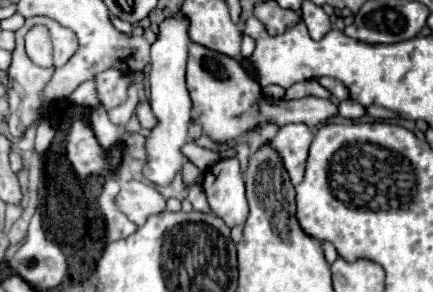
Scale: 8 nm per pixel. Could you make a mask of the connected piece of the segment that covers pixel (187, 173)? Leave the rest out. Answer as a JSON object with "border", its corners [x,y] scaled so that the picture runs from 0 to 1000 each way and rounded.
{"border":[[[427,555],[418,596],[423,596],[423,623],[427,623],[432,637],[446,637],[446,630],[455,630],[455,610],[464,603],[464,582],[460,582],[446,555]]]}

